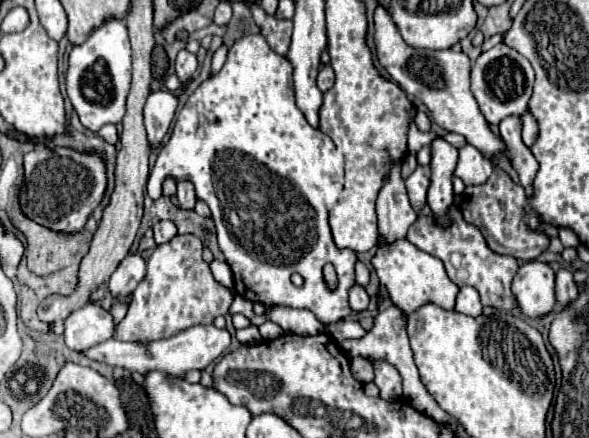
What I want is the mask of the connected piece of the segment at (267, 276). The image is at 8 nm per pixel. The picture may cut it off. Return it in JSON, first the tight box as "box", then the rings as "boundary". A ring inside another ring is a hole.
{"box":[147,35,357,323],"boundary":[[[247,35],[243,39],[239,39],[227,53],[227,61],[225,65],[213,73],[209,79],[205,79],[195,93],[187,99],[185,107],[181,109],[177,121],[175,121],[175,129],[171,133],[171,139],[167,141],[167,145],[163,145],[163,149],[157,155],[157,163],[149,175],[149,183],[147,183],[147,193],[151,199],[159,199],[161,197],[161,185],[167,177],[173,177],[175,183],[179,181],[191,181],[197,193],[197,199],[205,201],[213,213],[213,221],[217,227],[217,239],[219,239],[219,247],[233,271],[233,281],[235,281],[235,291],[237,295],[253,301],[253,303],[261,303],[265,307],[273,307],[273,305],[287,305],[287,307],[297,307],[297,309],[309,309],[311,313],[315,313],[315,317],[323,323],[335,323],[345,319],[351,313],[351,307],[347,303],[347,295],[349,289],[355,285],[355,263],[357,263],[357,255],[355,251],[339,251],[333,243],[331,237],[331,229],[329,229],[329,211],[331,207],[339,201],[339,195],[343,191],[343,155],[337,153],[335,143],[331,141],[331,137],[327,137],[321,129],[315,129],[307,123],[305,115],[295,107],[295,91],[293,91],[293,67],[291,63],[283,57],[277,55],[265,41],[263,35]],[[325,263],[333,263],[335,271],[337,271],[337,285],[335,289],[329,289],[323,277],[323,265]],[[299,273],[303,277],[303,285],[297,287],[291,283],[291,275]]]}

